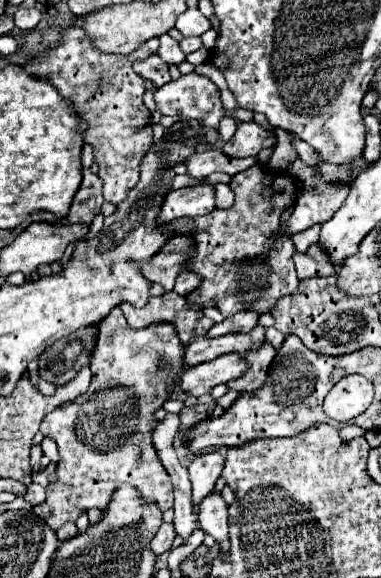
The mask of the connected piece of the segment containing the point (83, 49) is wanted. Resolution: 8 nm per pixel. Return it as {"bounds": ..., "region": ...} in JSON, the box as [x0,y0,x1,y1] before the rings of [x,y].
{"bounds":[27,26,159,204],"region":[[[71,26],[61,32],[57,46],[45,48],[27,64],[29,74],[49,76],[49,82],[59,94],[71,100],[77,116],[87,122],[83,140],[95,150],[95,162],[99,164],[97,174],[103,180],[103,196],[111,204],[123,202],[127,192],[135,188],[135,182],[139,182],[139,164],[147,148],[151,148],[151,112],[143,104],[143,78],[133,72],[131,64],[155,54],[157,48],[159,40],[151,38],[127,56],[105,54],[91,46],[83,30]]]}

